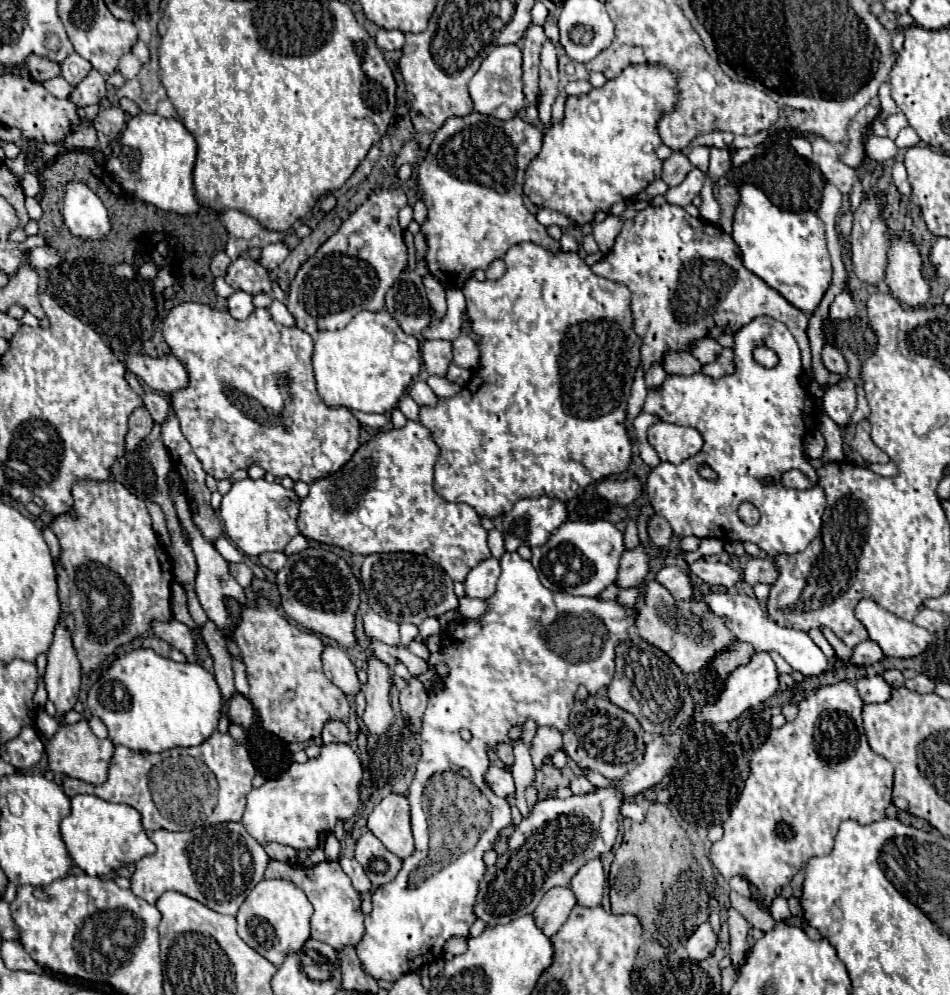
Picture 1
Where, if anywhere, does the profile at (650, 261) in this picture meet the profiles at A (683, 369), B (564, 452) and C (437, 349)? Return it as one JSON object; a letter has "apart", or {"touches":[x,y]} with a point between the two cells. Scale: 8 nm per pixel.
{"A":{"touches":[674,351]},"B":{"touches":[630,306]},"C":"apart"}

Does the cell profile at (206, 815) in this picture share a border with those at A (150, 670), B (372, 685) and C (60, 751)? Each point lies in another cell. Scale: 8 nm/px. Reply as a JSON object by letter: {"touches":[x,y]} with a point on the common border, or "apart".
{"A":{"touches":[165,749]},"B":"apart","C":{"touches":[93,784]}}

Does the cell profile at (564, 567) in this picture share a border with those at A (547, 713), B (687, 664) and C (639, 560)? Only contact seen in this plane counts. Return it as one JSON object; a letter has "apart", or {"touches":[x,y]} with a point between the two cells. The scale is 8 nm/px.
{"A":{"touches":[557,591]},"B":"apart","C":{"touches":[618,566]}}

